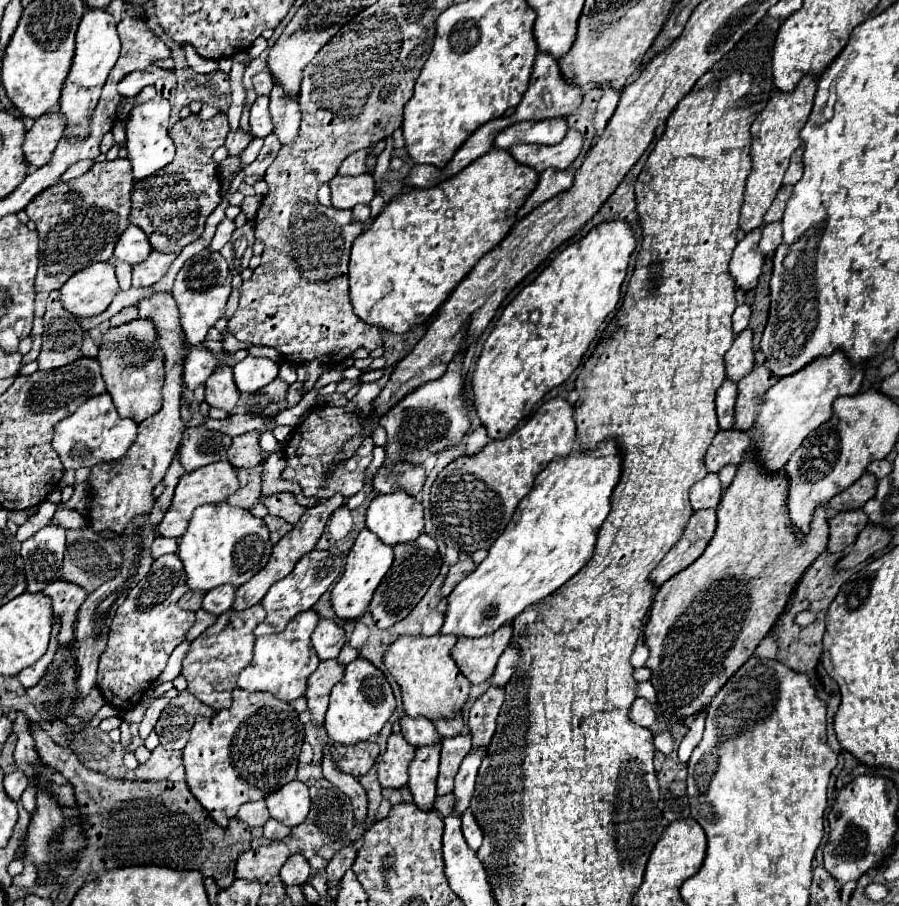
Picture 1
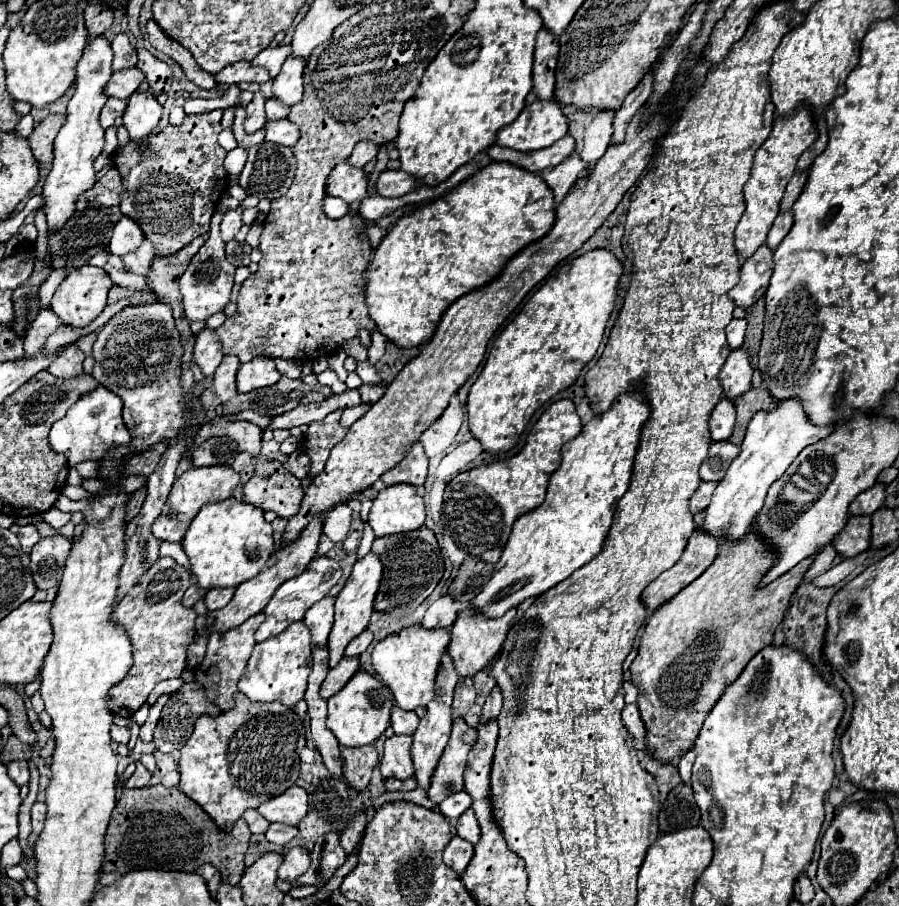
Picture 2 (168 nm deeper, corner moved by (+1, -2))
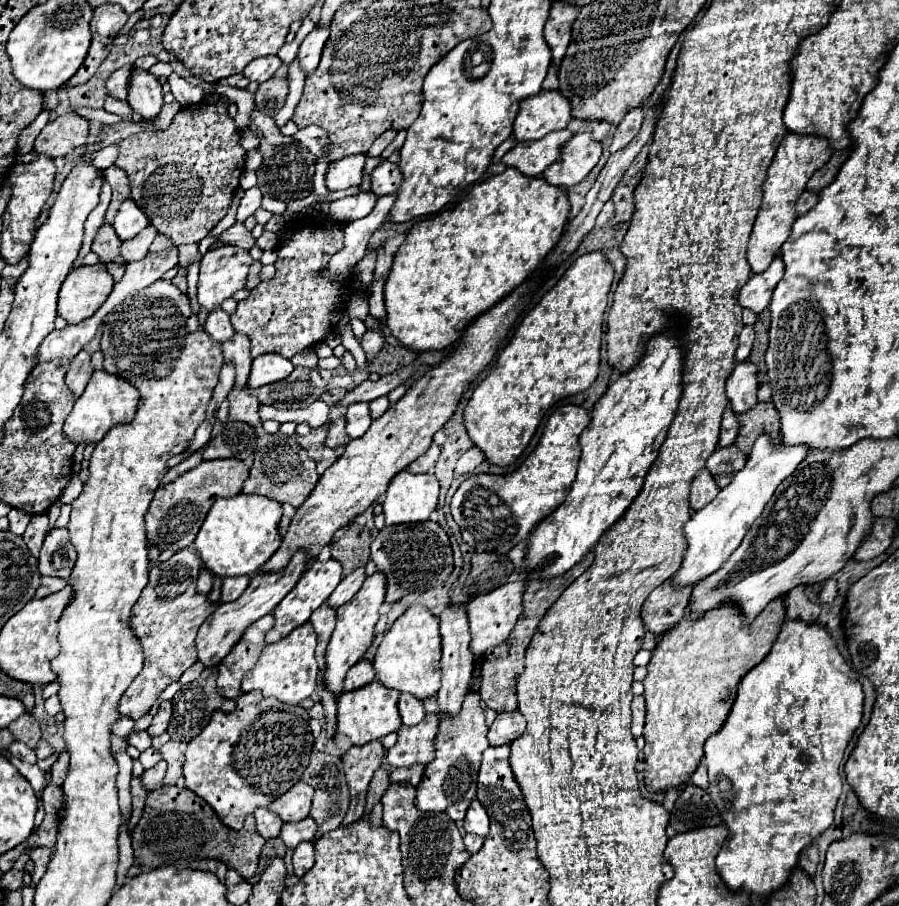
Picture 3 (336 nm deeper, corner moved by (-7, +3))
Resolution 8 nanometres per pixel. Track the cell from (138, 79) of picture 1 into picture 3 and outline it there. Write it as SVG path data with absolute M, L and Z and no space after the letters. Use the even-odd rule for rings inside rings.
M125 65L125 67L111 73L111 77L105 81L105 91L107 91L109 97L115 97L115 99L125 99L127 97L127 81L129 81L131 69L133 67Z

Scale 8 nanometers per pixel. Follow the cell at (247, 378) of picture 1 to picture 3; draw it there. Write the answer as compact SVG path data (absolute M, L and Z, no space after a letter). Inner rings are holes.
M265 353L253 361L253 369L249 375L249 387L261 387L267 383L275 383L285 379L293 371L293 363L279 353Z

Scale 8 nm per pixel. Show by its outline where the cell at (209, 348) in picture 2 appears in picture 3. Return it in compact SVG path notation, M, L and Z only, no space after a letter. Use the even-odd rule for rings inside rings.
M215 307L207 321L205 321L205 331L219 343L223 343L225 339L229 339L233 335L233 327L231 327L231 321L229 321L229 315L221 309L221 307Z

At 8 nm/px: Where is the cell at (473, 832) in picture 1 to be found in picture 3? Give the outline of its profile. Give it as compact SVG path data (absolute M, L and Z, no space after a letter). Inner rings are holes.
M477 799L471 801L467 815L465 815L465 821L463 821L463 827L467 833L475 833L481 837L485 837L489 833L489 815Z

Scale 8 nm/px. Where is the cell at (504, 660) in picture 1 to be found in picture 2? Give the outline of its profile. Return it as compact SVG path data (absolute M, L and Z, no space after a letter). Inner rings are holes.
M495 686L495 688L489 692L489 696L487 696L485 704L483 704L483 720L497 718L497 716L499 716L499 710L501 710L501 688Z

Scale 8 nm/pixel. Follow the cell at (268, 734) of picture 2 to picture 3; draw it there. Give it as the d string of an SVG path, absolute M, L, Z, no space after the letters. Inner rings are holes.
M261 691L239 695L237 709L233 713L215 711L205 731L201 731L201 735L197 735L187 745L183 763L187 789L205 799L227 827L239 831L247 815L259 807L269 807L273 799L281 797L301 779L301 771L305 771L309 765L309 755L315 741L309 731L309 719L309 713L301 705L287 705L277 699L265 699Z

